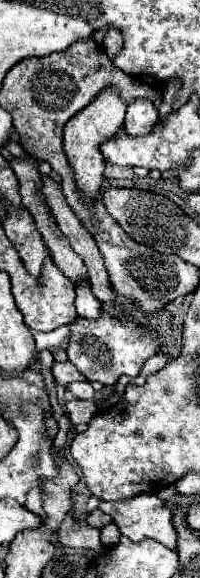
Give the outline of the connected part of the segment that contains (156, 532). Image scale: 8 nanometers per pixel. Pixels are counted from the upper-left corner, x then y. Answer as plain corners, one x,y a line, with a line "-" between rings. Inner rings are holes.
144,492
142,496
132,496
132,500
100,502
100,508
118,522
122,536
128,536
134,542
152,538
170,550
176,550
176,530
172,526
170,506
156,494

